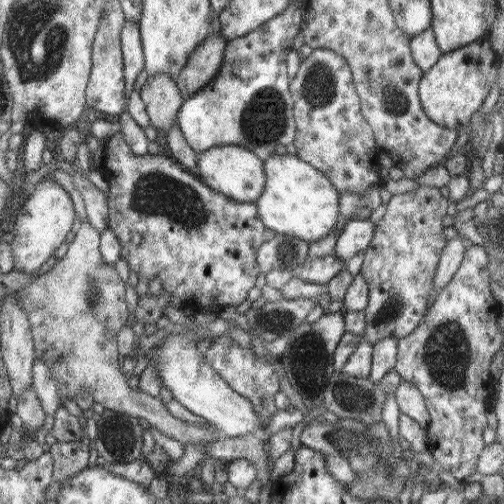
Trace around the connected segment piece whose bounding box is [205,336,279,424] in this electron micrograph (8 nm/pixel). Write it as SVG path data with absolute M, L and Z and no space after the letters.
M219 336L219 338L211 340L209 350L205 352L205 362L219 374L219 378L223 378L223 382L227 382L231 386L231 390L235 390L243 398L251 400L253 412L257 414L259 422L267 424L269 418L279 410L273 404L273 394L279 390L279 376L273 370L273 366L269 362L261 360L257 354L253 354L251 348L241 348L241 346L233 344L231 338Z

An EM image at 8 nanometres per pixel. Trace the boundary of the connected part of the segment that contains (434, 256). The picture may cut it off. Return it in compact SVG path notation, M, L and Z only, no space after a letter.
M421 186L405 194L389 196L389 202L385 204L385 216L377 222L373 240L369 248L363 250L363 264L361 264L361 278L365 278L369 286L369 302L365 308L365 320L367 320L365 340L369 340L369 344L377 344L383 338L401 340L421 324L429 308L431 294L439 292L435 288L435 274L441 260L441 252L447 244L447 240L441 236L443 230L441 218L447 214L445 210L449 204L451 200L441 196L439 188L433 186Z

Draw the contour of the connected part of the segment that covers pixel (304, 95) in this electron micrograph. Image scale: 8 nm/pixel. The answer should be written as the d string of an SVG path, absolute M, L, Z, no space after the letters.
M313 50L307 58L301 58L299 72L295 74L289 90L295 100L293 116L295 116L297 132L295 132L293 146L297 148L297 156L303 162L309 162L315 170L321 170L333 182L333 186L337 190L363 194L365 190L371 188L371 184L381 182L379 168L377 168L377 164L379 164L377 156L381 150L379 150L371 124L365 120L365 116L361 112L361 96L355 90L351 64L335 50Z

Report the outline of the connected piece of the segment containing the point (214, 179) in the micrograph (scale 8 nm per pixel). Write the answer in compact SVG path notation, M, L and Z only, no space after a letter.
M213 146L209 150L203 150L199 152L197 168L199 168L199 178L207 186L239 202L253 202L265 190L263 160L245 146Z

